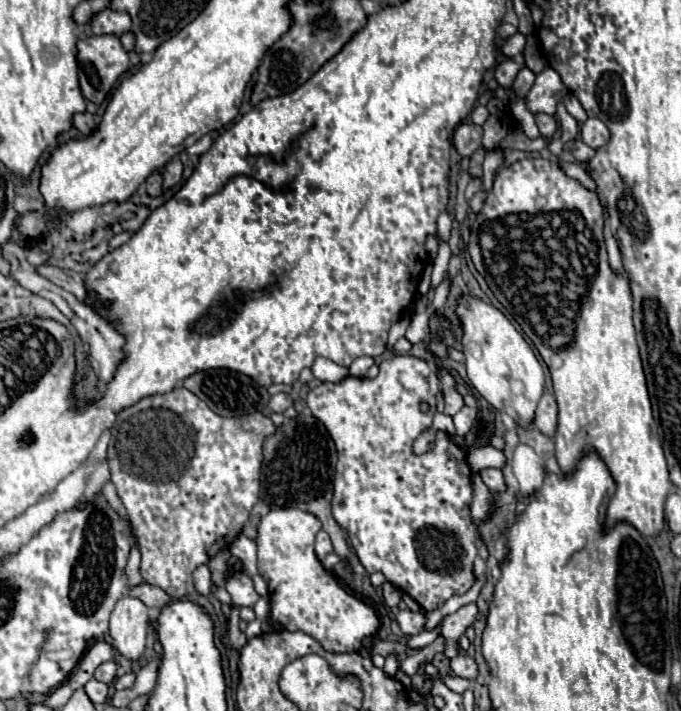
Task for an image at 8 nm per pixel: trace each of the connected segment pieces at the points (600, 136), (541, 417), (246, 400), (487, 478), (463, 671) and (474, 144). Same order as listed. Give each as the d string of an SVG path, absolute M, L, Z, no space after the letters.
M588 117L584 123L580 123L580 137L586 145L590 145L592 149L598 149L598 147L608 143L610 131L600 119Z
M544 393L538 403L538 409L536 409L534 429L552 437L556 433L556 425L558 425L558 405L556 405L552 393Z
M210 369L210 371L194 373L186 377L182 385L222 417L242 417L248 413L256 413L256 411L262 411L270 401L270 395L264 387L260 387L250 377L236 371L228 371L228 369Z
M484 469L484 471L480 471L480 477L490 491L506 491L504 475L500 469Z
M458 655L458 657L454 657L454 659L450 661L450 669L452 669L454 675L464 677L464 679L468 679L468 681L474 681L476 675L478 675L478 667L476 667L474 659L468 657L468 655Z
M462 123L454 131L454 147L462 157L470 157L482 143L482 127L474 123Z

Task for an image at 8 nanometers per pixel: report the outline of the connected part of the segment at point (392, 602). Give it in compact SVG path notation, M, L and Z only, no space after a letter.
M386 582L383 586L384 602L388 607L396 607L402 600L403 593L395 589L391 583Z

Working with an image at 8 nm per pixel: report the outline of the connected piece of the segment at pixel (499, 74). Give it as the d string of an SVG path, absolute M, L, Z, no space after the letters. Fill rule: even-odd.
M512 59L500 61L500 63L496 65L494 77L496 77L496 81L498 81L502 87L510 87L510 85L514 83L514 79L516 79L516 73L518 73L522 67L524 67L524 63L516 63L516 61L512 61Z

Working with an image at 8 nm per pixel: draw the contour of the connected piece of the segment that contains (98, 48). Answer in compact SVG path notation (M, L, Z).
M90 35L86 39L80 39L78 45L78 79L80 79L80 91L84 99L90 99L92 103L100 105L104 97L110 93L112 85L118 81L118 77L128 71L130 61L128 53L122 47L120 39L114 35Z

